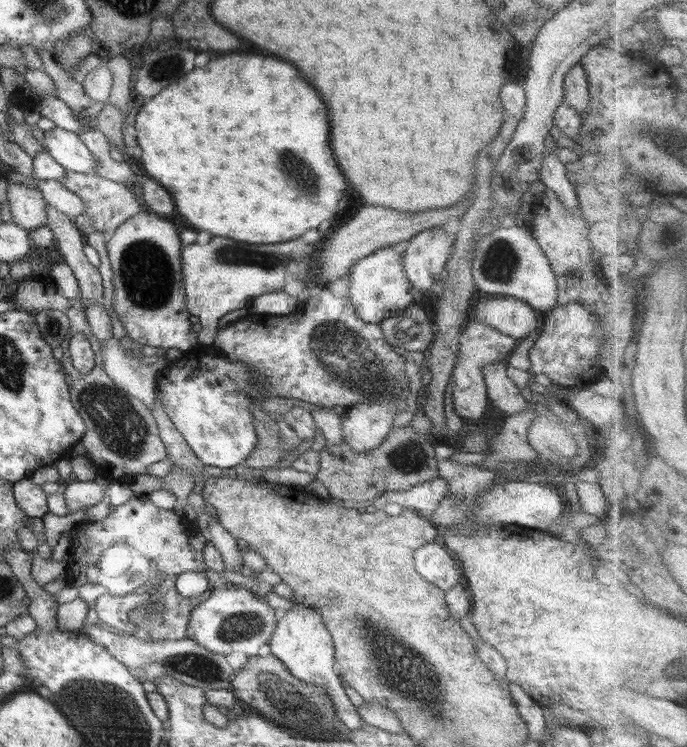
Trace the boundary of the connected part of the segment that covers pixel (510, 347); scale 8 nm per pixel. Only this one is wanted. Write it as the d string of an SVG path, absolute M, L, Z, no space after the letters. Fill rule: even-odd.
M473 320L468 321L464 325L461 331L458 332L457 337L459 349L451 376L452 381L456 384L454 390L452 390L454 413L461 419L478 420L478 418L484 416L488 406L487 387L486 383L484 383L482 367L496 361L508 360L512 352L517 348L520 340L506 336L483 322L474 322Z

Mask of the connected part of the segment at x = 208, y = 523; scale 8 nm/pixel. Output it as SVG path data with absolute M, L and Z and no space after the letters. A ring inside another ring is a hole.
M199 512L195 523L198 526L198 533L201 533L220 551L227 570L237 571L238 567L236 566L243 565L243 560L236 539L220 524L215 516L210 516L210 514Z

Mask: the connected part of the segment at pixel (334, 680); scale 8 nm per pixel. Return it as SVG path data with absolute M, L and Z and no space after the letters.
M291 602L288 612L280 618L268 644L272 655L284 663L284 666L298 680L305 684L319 686L333 702L333 709L349 730L359 729L362 726L362 717L358 714L357 707L352 704L344 693L344 682L335 671L335 650L333 640L321 614L302 603Z

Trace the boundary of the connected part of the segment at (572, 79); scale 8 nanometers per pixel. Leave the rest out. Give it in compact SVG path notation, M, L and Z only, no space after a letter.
M576 63L568 69L564 75L563 83L564 101L580 114L587 113L590 95L586 71L581 63Z

